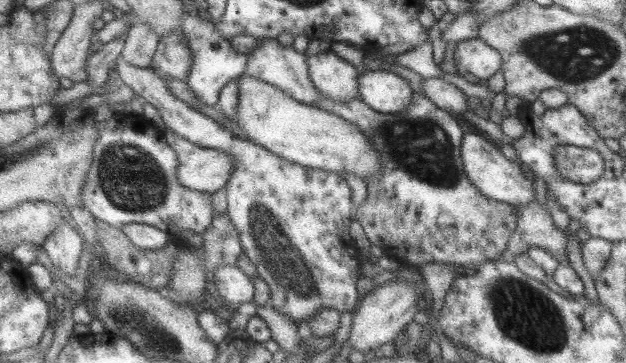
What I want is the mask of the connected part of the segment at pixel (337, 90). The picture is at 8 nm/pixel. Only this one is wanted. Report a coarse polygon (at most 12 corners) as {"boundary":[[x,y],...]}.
{"boundary":[[334,50],[308,55],[332,101],[361,98],[358,67]]}

